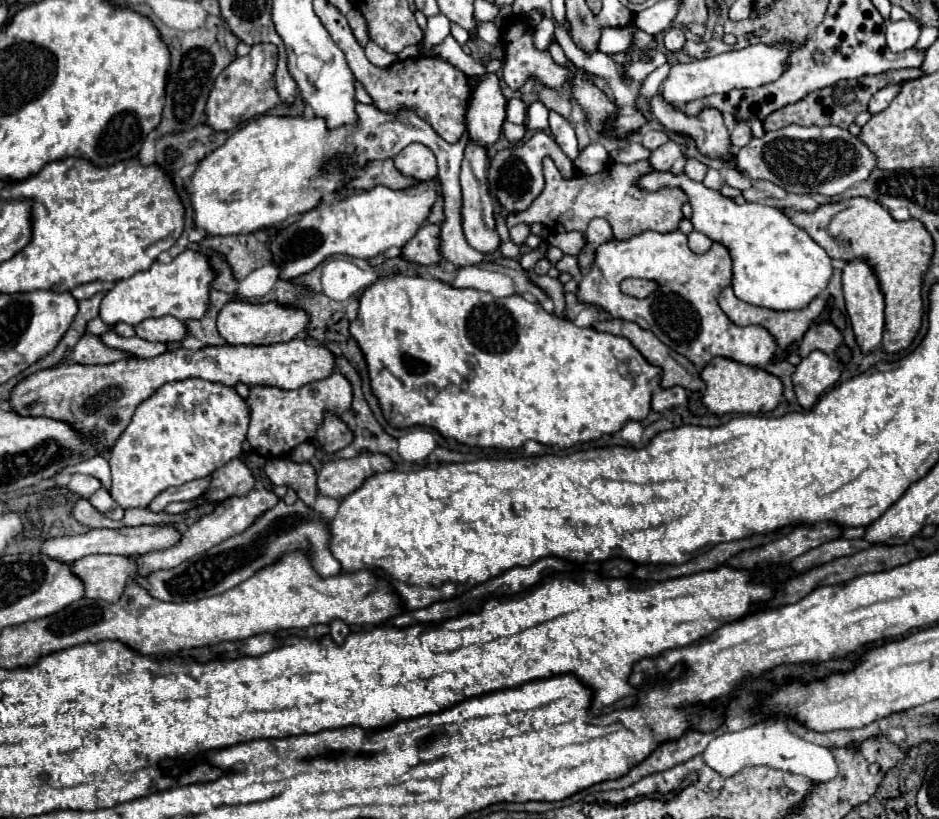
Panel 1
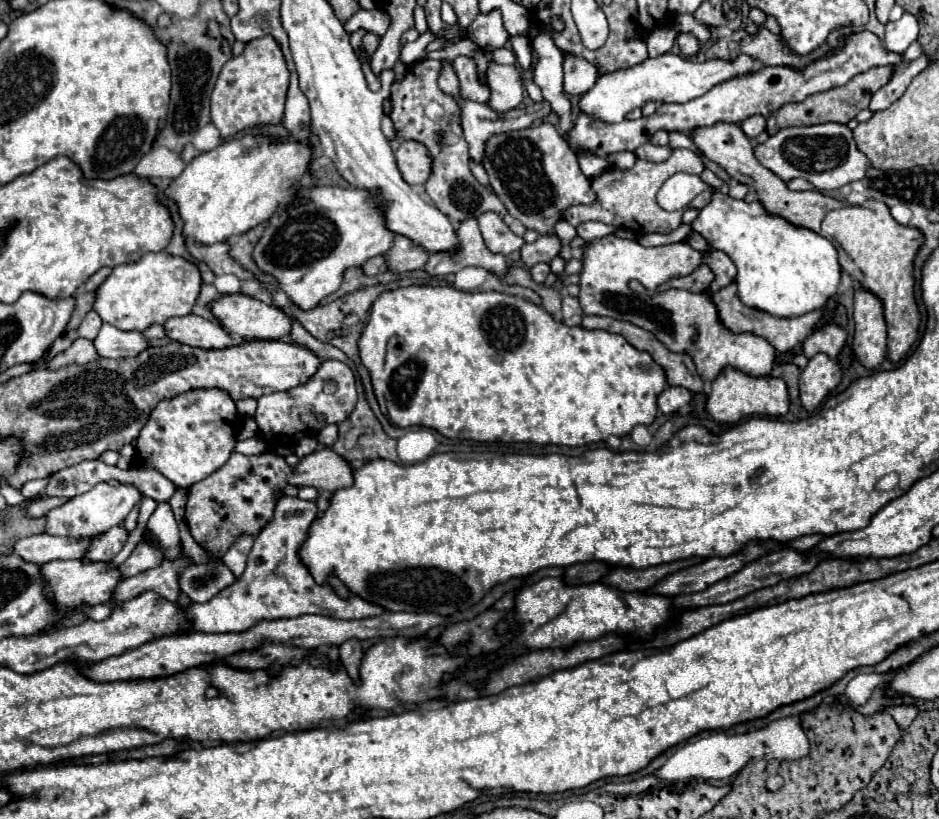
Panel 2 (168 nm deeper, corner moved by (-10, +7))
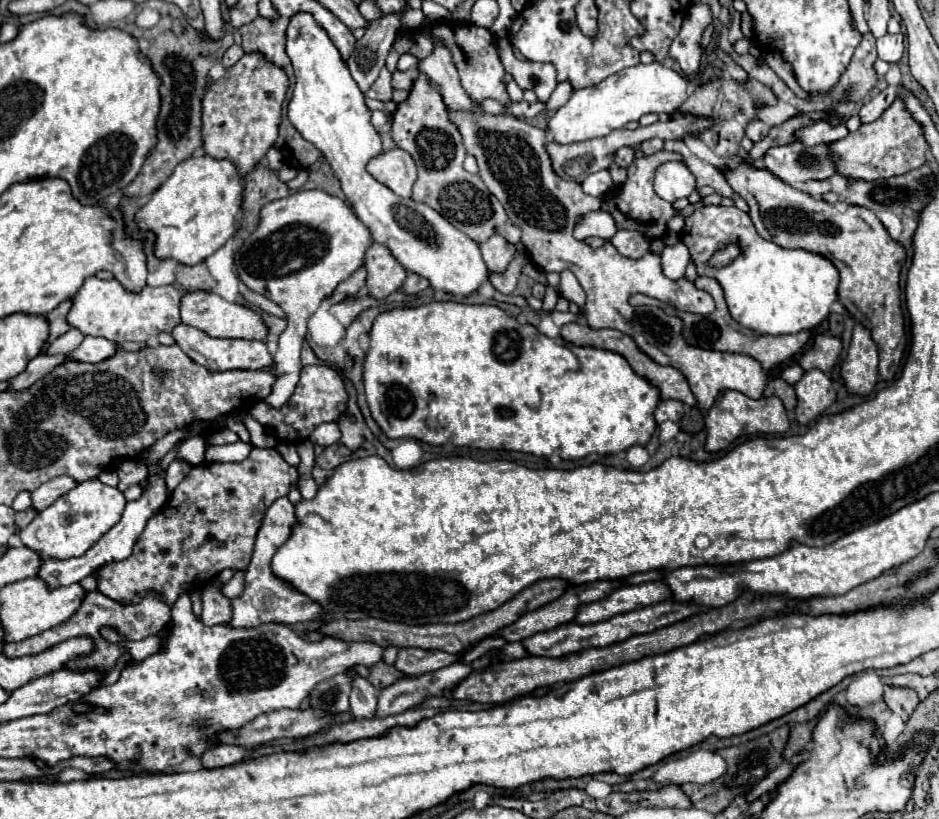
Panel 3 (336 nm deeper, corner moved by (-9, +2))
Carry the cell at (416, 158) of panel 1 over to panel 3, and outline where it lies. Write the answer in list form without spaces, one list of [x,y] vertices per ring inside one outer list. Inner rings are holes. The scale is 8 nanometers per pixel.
[[[393,148],[389,152],[383,152],[379,158],[373,158],[369,162],[367,170],[371,170],[371,174],[379,182],[389,186],[395,194],[403,198],[409,198],[413,194],[417,168],[415,168],[411,154],[407,154],[405,150]]]

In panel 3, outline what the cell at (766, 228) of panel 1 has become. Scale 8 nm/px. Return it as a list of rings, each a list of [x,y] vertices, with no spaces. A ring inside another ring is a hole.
[[[705,206],[703,210],[699,210],[699,214],[691,214],[691,218],[685,220],[685,228],[681,234],[681,240],[685,242],[685,246],[689,248],[695,266],[697,266],[697,274],[699,276],[711,276],[715,280],[719,280],[719,284],[723,286],[725,292],[725,302],[729,306],[729,312],[733,316],[733,320],[737,320],[741,326],[751,328],[755,332],[761,334],[795,334],[799,330],[811,330],[817,324],[821,324],[821,320],[827,318],[831,304],[837,300],[837,286],[839,286],[839,270],[833,266],[833,262],[821,254],[809,252],[809,250],[789,250],[783,248],[771,240],[765,240],[757,234],[751,218],[747,212],[741,212],[735,206]],[[729,244],[739,244],[741,246],[741,254],[731,260],[731,264],[727,266],[711,266],[709,258],[717,252],[723,250]]]

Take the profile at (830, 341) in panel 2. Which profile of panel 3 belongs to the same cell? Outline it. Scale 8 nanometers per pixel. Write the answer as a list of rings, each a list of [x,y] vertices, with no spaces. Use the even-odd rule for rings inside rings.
[[[819,334],[813,342],[813,346],[801,356],[799,364],[803,370],[811,370],[811,368],[819,368],[823,372],[829,372],[839,354],[841,354],[841,340],[831,336],[831,334]]]

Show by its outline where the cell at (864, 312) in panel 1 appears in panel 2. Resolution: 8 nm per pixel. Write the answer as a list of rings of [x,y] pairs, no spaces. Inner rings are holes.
[[[856,289],[854,323],[854,359],[866,369],[876,369],[886,357],[886,321],[882,301],[866,289]]]

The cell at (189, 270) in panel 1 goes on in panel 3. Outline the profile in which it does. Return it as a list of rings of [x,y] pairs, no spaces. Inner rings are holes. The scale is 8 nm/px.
[[[91,276],[73,298],[73,308],[67,314],[67,322],[89,336],[103,336],[113,342],[147,342],[151,336],[171,332],[177,324],[181,324],[179,308],[183,296],[185,290],[175,284],[155,288],[143,286],[141,292],[131,292],[117,278],[99,280]]]

